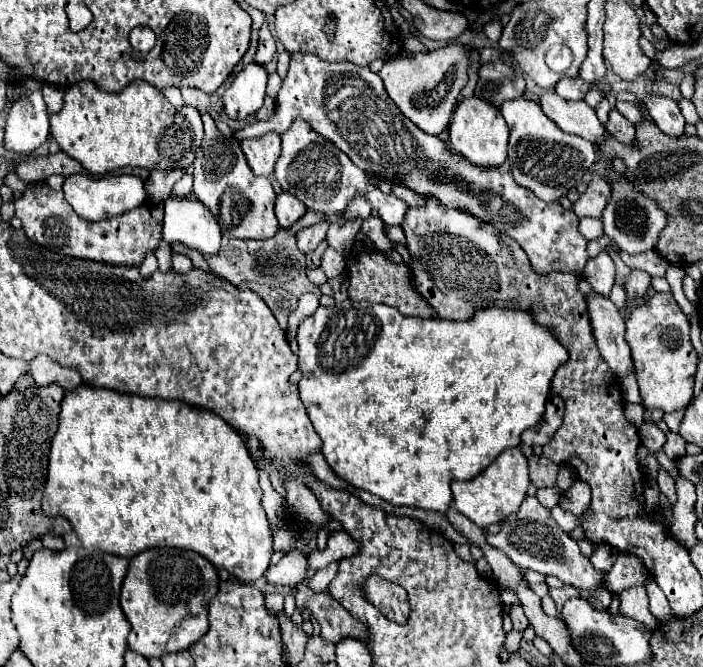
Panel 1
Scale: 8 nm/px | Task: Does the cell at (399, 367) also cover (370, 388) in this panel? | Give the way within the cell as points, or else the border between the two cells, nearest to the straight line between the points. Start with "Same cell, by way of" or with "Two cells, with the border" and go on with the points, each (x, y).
Same cell, by way of (389, 370)

